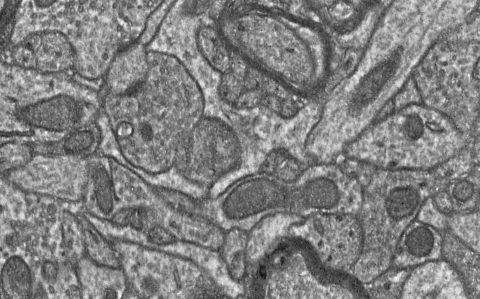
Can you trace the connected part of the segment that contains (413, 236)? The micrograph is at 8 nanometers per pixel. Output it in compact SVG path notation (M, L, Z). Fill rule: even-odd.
M414 220L400 237L391 267L413 268L427 261L439 260L442 258L442 242L442 232Z

